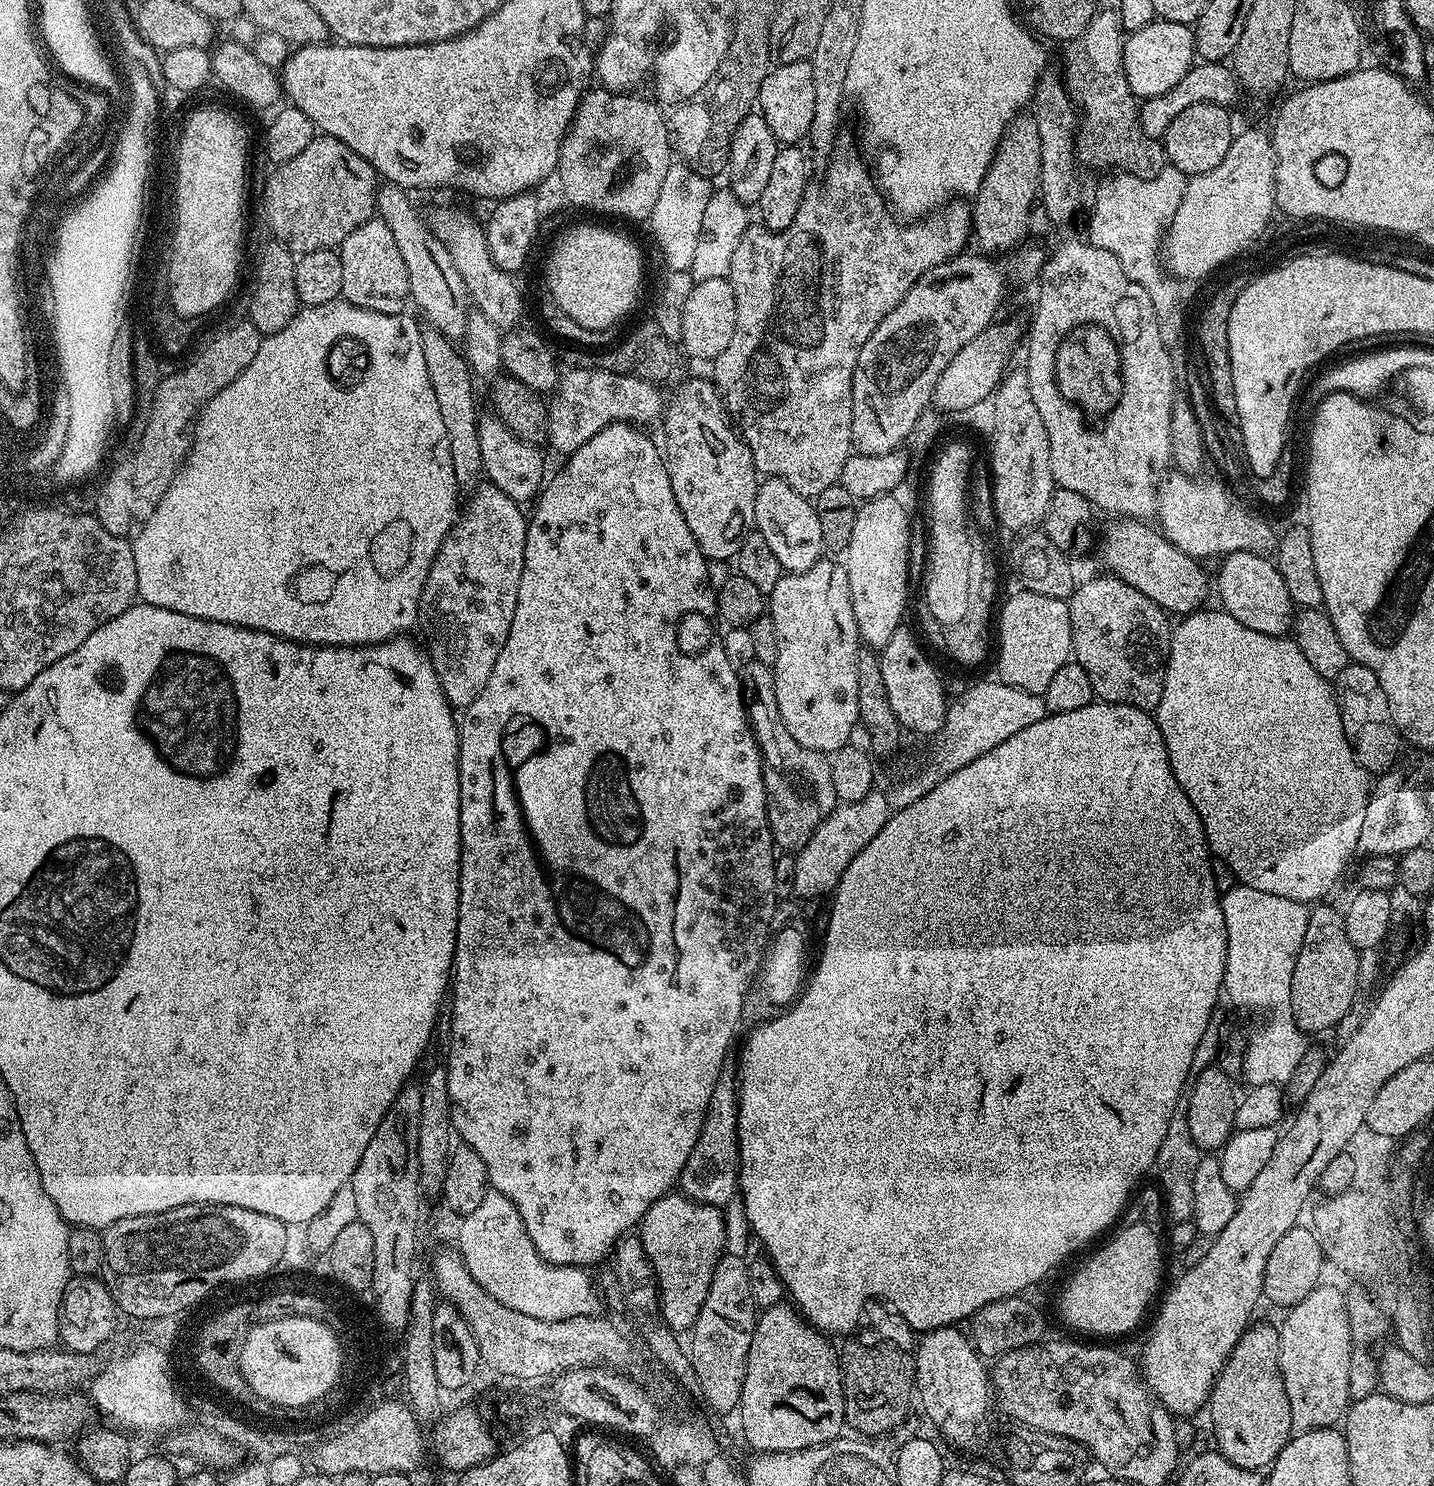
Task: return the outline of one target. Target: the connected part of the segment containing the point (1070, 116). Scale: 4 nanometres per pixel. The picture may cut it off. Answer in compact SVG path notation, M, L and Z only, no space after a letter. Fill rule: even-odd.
M1045 70L1040 74L1040 81L1032 91L1030 112L1033 112L1034 122L1038 126L1038 142L1042 142L1042 166L1040 167L1039 199L1044 200L1044 212L1056 224L1068 224L1076 216L1080 208L1080 180L1076 177L1077 161L1074 159L1076 133L1078 128L1078 109L1064 89L1064 81L1059 71Z

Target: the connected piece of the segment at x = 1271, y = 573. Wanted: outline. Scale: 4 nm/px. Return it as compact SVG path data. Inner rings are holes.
M1231 552L1219 561L1220 573L1214 576L1214 592L1220 595L1219 607L1229 612L1242 626L1250 626L1250 630L1258 630L1258 634L1284 636L1294 624L1294 605L1290 598L1290 590L1286 590L1286 582L1276 569L1275 563L1267 555L1254 552Z

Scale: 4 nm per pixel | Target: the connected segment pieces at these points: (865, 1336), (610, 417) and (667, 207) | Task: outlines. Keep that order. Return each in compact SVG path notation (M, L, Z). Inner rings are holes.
M888 1310L892 1312L876 1312L872 1317L869 1315L868 1328L861 1327L855 1334L849 1335L843 1341L844 1345L839 1345L838 1355L840 1358L840 1379L844 1382L844 1419L849 1429L853 1428L853 1433L859 1434L864 1438L880 1438L876 1436L884 1436L887 1432L892 1432L904 1419L908 1416L908 1403L914 1400L914 1385L916 1383L916 1346L917 1337L914 1335L914 1329L910 1323L909 1317L900 1310Z
M585 366L565 371L548 404L547 443L563 454L571 454L590 442L598 430L611 424L648 426L644 424L659 421L665 411L666 400L660 397L660 392L657 385L626 374L608 372L605 368Z
M673 162L666 170L666 178L662 178L662 190L658 190L658 202L654 202L650 225L652 236L669 264L667 267L673 272L689 271L694 262L702 230L702 213L714 191L713 185L708 185L708 180L705 173L696 172L683 162Z

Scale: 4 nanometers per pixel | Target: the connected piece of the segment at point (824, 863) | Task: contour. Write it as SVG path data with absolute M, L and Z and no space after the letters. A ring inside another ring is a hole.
M880 790L866 794L866 798L855 800L849 804L840 802L831 814L814 830L810 842L795 853L796 865L792 868L792 884L796 887L795 895L824 896L835 889L836 883L842 878L846 866L850 866L852 859L866 846L870 846L874 834L886 826L890 815L890 800Z

